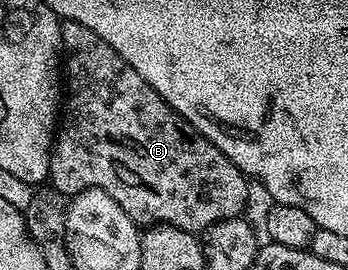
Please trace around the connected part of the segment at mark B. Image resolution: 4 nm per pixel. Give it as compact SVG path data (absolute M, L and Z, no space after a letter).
M65 21L61 24L61 45L63 71L67 76L67 94L63 99L63 110L59 115L59 130L55 135L53 156L49 162L48 182L52 190L60 191L66 197L72 197L87 189L103 189L103 193L110 195L138 225L178 227L194 233L203 233L211 225L224 219L238 218L244 212L241 210L244 209L245 202L249 199L249 186L251 186L246 175L210 139L203 137L203 133L199 133L195 125L191 125L180 113L171 109L171 105L167 105L167 101L163 101L163 97L159 97L159 93L155 93L155 89L151 89L151 85L147 85L147 81L143 81L143 77L139 77L139 73L135 73L135 69L131 69L131 65L127 65L127 61L123 61L123 57L119 57L119 53L115 53L111 45L107 45L107 41L103 41L103 37L99 37L83 25Z

